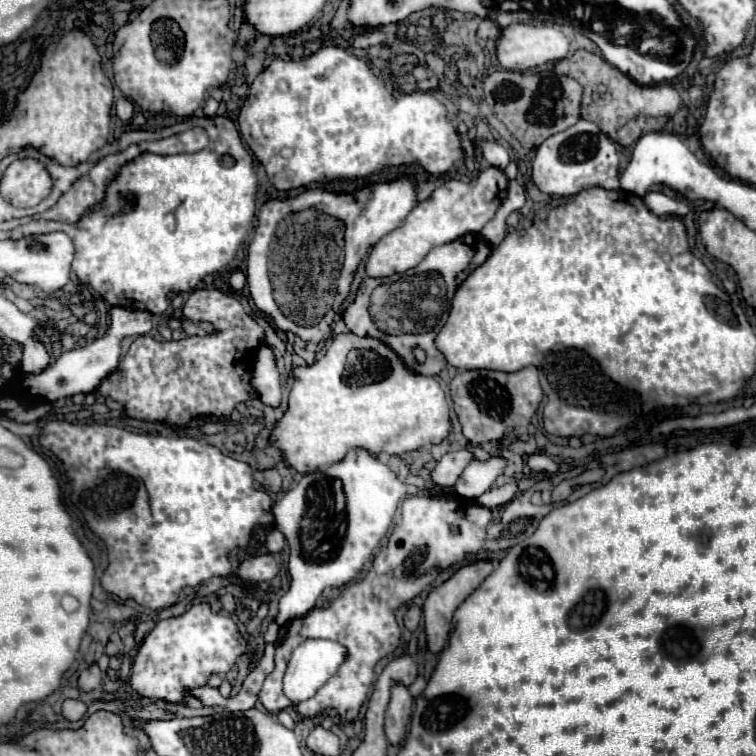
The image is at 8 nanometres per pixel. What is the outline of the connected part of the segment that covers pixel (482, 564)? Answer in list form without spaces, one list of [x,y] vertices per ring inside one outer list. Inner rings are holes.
[[[478,561],[478,563],[472,563],[472,565],[466,565],[462,569],[458,569],[446,583],[442,583],[440,587],[436,587],[428,597],[426,597],[426,603],[424,603],[424,621],[426,621],[426,645],[432,653],[440,653],[442,647],[446,645],[448,641],[448,635],[450,635],[450,623],[452,623],[452,615],[456,611],[456,607],[470,595],[474,593],[482,581],[492,573],[494,569],[494,563],[490,561]]]

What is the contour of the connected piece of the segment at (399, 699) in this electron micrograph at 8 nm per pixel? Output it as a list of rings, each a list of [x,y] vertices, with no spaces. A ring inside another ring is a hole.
[[[404,685],[392,687],[392,697],[386,711],[386,737],[392,745],[400,745],[404,741],[412,715],[412,705],[414,699]]]

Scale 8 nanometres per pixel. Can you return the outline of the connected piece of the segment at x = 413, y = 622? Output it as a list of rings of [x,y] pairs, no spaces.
[[[410,607],[408,609],[408,613],[406,613],[406,617],[404,617],[404,623],[406,623],[406,627],[410,629],[410,631],[416,631],[418,629],[418,625],[420,625],[420,617],[422,617],[422,611],[418,609],[418,607]]]

